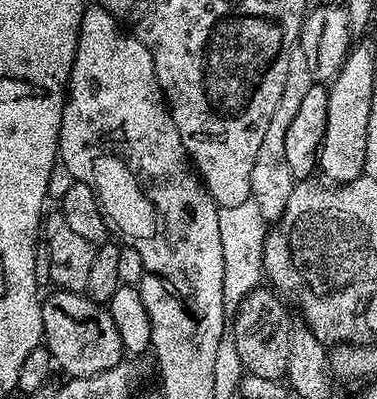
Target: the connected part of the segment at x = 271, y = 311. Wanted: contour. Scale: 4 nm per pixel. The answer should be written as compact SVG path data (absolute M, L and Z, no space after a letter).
M259 288L248 292L248 296L244 296L242 303L233 311L232 341L246 374L255 374L266 380L279 381L286 378L286 369L290 359L288 340L292 319L286 311L287 303L273 289L270 289L271 291L266 289Z

